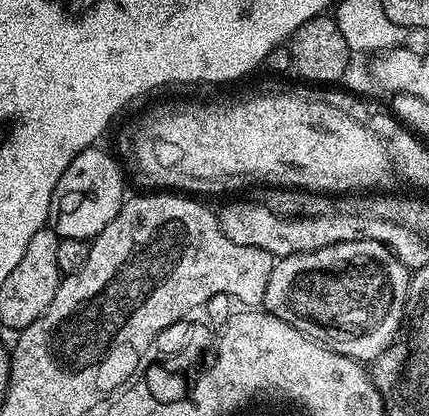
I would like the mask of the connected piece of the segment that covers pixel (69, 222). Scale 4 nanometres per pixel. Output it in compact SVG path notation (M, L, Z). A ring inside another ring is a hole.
M99 146L87 147L70 165L66 165L66 173L58 181L58 185L53 189L52 200L50 201L51 230L55 231L60 239L83 239L91 241L96 238L96 234L120 211L120 206L124 203L126 192L124 192L124 175L120 172L120 167L104 151L99 151Z

